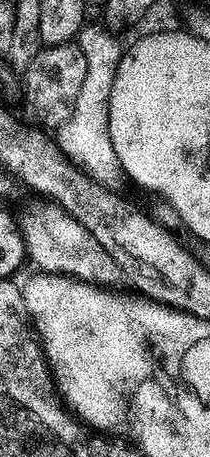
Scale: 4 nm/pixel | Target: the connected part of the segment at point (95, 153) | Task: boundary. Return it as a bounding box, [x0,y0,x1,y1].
[57,25,124,174]

